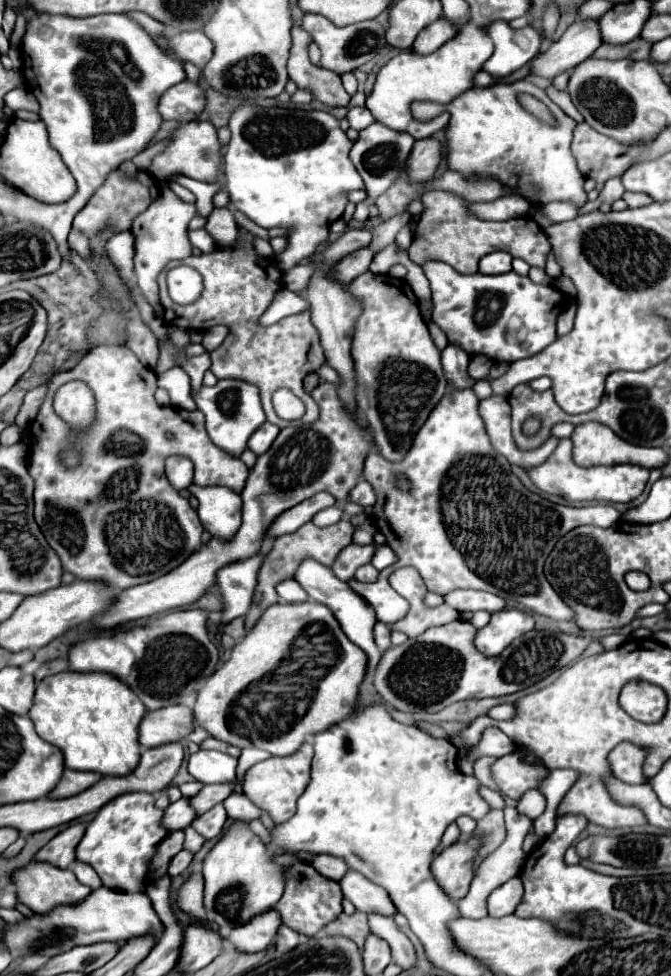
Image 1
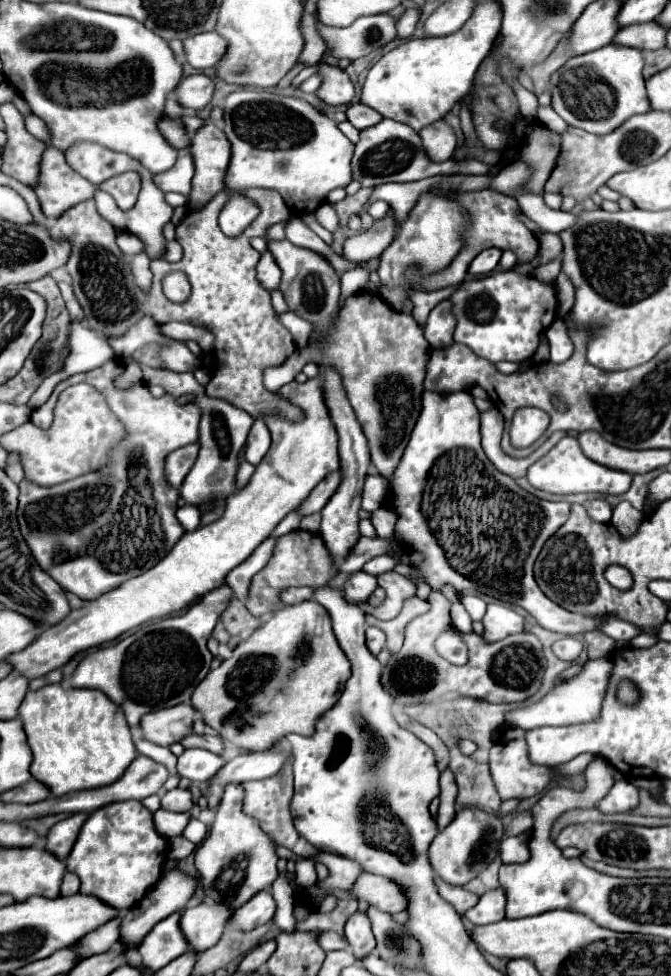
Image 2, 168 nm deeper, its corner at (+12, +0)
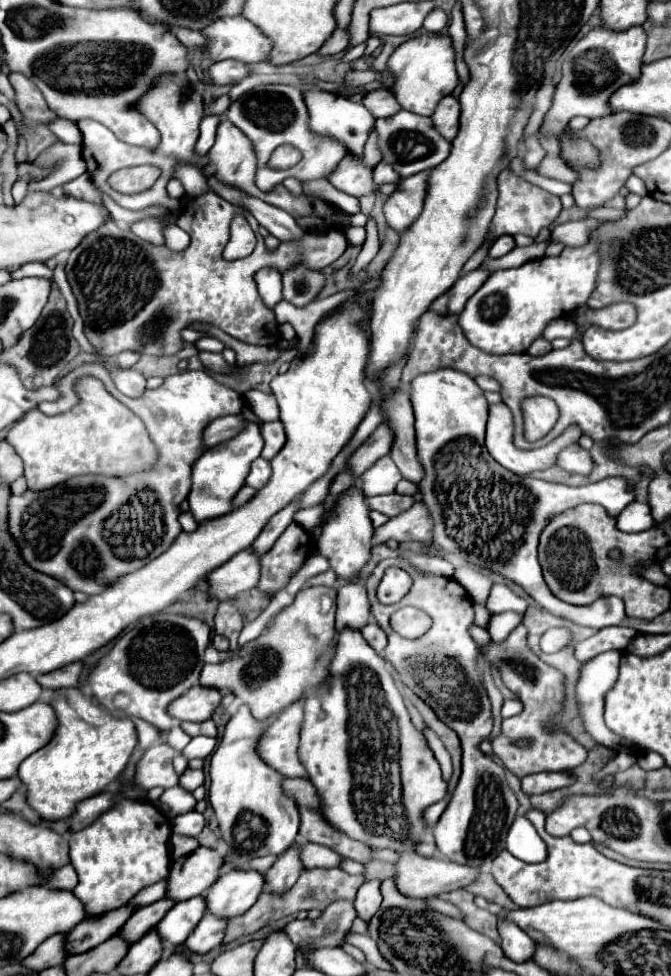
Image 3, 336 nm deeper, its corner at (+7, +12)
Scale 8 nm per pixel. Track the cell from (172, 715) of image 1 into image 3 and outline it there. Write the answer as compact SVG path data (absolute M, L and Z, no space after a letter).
M195 685L187 693L183 693L179 699L175 699L169 707L167 713L177 719L177 721L207 721L211 713L217 709L221 701L221 693L209 687Z

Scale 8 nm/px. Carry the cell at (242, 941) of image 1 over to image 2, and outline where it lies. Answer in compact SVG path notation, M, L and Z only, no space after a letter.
M260 891L258 895L254 895L254 899L250 899L246 905L242 905L238 911L234 911L230 925L242 929L242 931L250 931L258 925L268 923L274 917L276 911L276 901L272 897L270 891Z

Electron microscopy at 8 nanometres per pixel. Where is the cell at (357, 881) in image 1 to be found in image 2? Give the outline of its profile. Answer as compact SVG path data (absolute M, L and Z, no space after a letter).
M362 873L352 891L356 899L364 899L366 903L376 905L380 911L386 913L406 911L408 907L408 897L402 891L402 887L398 887L398 883L392 883L392 879L386 879L382 875Z

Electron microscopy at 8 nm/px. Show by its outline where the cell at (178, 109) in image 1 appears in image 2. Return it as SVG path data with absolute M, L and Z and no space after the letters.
M202 73L184 77L174 95L188 109L204 109L214 95L214 81Z

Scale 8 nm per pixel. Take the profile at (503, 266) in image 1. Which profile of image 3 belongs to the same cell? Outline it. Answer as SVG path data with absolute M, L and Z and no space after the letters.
M501 235L499 239L495 239L495 243L491 245L491 249L489 249L489 257L501 257L501 255L505 255L505 253L509 253L511 249L515 247L515 241L513 241L513 237L511 235Z

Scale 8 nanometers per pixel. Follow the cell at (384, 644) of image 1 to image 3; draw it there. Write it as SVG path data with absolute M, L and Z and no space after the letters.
M369 621L369 623L361 629L361 633L363 633L365 641L367 641L377 653L381 653L381 651L385 649L385 645L387 645L387 633L377 625L377 621Z

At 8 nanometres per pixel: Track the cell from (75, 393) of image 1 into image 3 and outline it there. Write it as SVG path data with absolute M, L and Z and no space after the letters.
M81 377L75 383L75 393L79 403L71 411L53 417L41 411L29 411L7 431L7 443L15 447L25 463L29 489L47 489L73 475L85 473L123 477L153 465L157 459L155 445L151 443L143 421L117 401L97 377Z

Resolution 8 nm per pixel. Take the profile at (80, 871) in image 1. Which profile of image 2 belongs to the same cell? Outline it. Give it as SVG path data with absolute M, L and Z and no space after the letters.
M66 873L64 881L62 881L62 887L60 887L60 895L74 895L74 893L78 893L78 889L80 889L78 875Z

